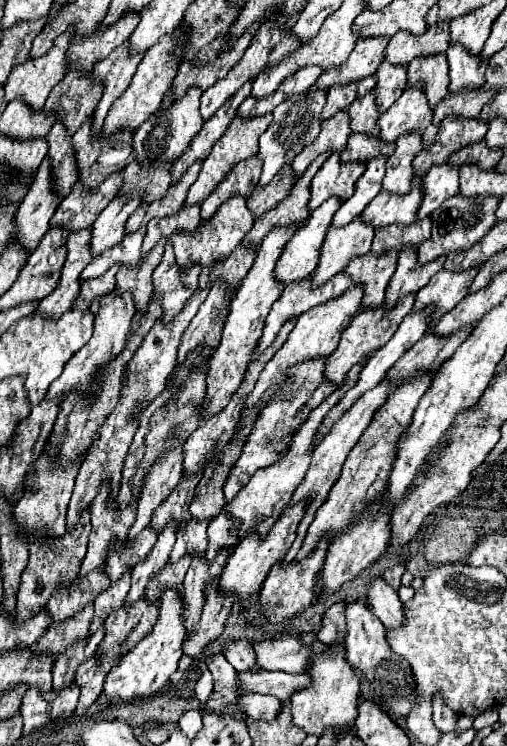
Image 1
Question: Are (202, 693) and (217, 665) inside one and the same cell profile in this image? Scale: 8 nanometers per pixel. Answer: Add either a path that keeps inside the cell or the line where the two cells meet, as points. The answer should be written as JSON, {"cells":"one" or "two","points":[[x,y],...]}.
{"cells":"two","points":[[205,663],[208,671],[212,673],[214,678],[214,690],[205,708]]}

